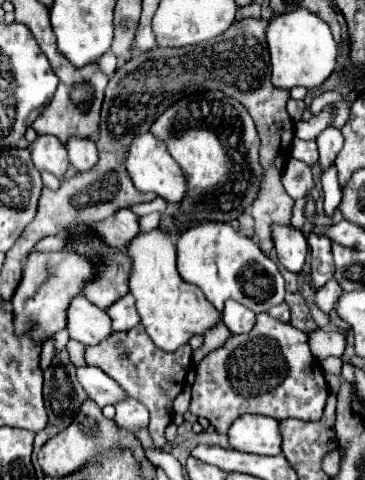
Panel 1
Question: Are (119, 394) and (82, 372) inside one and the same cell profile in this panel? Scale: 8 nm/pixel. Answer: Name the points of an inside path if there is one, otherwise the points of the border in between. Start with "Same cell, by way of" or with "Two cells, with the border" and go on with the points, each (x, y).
Same cell, by way of (115, 391)

